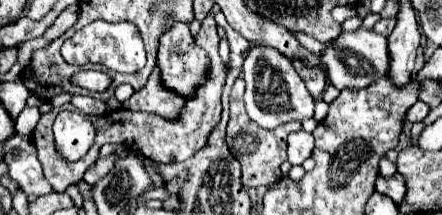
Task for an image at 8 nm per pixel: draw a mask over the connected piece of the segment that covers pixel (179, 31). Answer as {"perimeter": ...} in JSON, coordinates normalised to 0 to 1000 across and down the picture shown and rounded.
{"perimeter":[[[400,98],[369,153],[369,172],[360,181],[355,302],[364,321],[369,386],[382,414],[396,414],[414,451],[432,451],[432,433],[441,433],[441,395],[450,395],[450,377],[459,377],[459,340],[468,330],[468,256],[459,247],[459,228],[450,228],[441,209],[441,191],[428,153],[428,116]]]}

